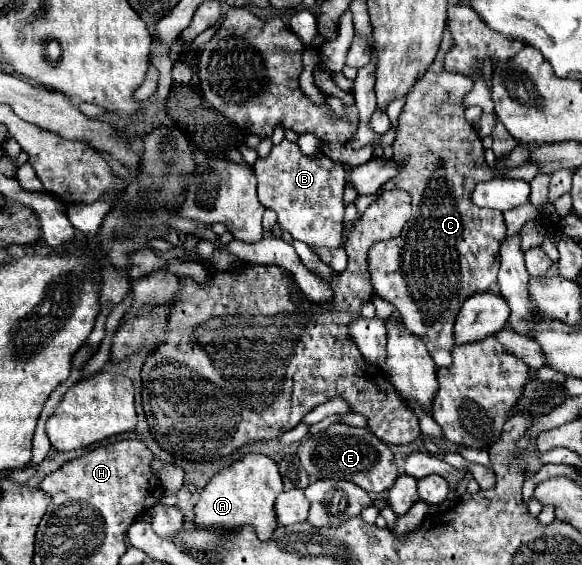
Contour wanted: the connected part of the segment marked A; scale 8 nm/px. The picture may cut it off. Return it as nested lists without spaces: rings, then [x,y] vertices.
[[[249,453],[241,461],[235,461],[227,469],[221,469],[211,477],[207,487],[201,491],[201,499],[195,505],[193,525],[199,529],[237,531],[243,525],[251,525],[261,541],[269,541],[273,531],[279,527],[275,513],[275,499],[283,491],[277,463],[265,455]]]

